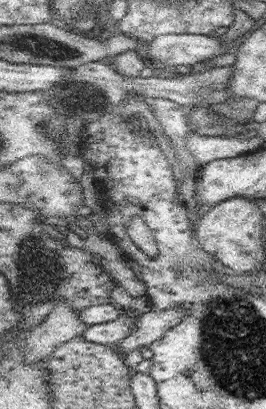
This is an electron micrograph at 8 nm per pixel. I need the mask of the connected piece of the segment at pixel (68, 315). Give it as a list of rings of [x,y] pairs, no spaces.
[[[60,302],[48,318],[40,326],[36,326],[24,340],[22,350],[26,362],[42,358],[42,362],[47,364],[56,347],[82,335],[87,328],[88,325],[82,322],[68,302]]]

